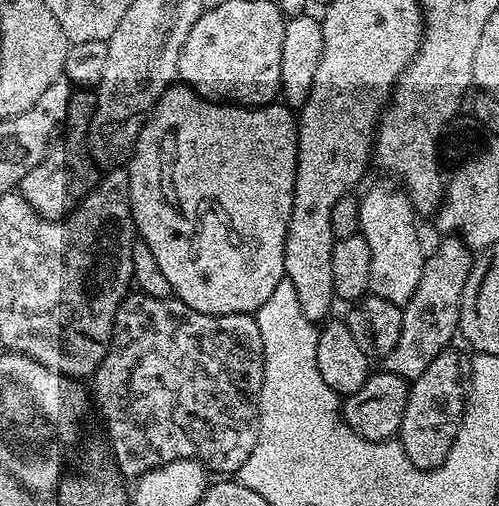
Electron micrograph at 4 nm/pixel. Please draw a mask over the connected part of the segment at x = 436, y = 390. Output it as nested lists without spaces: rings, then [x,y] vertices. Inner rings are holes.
[[[456,348],[438,352],[434,360],[426,367],[422,376],[411,379],[406,400],[406,413],[402,416],[402,424],[398,441],[400,447],[410,456],[410,460],[418,468],[433,470],[446,460],[454,440],[458,436],[460,421],[464,419],[466,405],[466,386],[460,382],[460,354]]]

